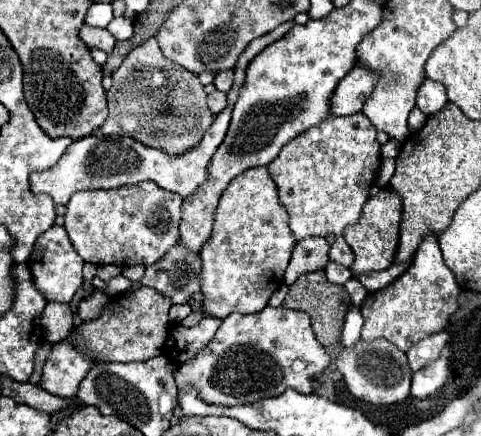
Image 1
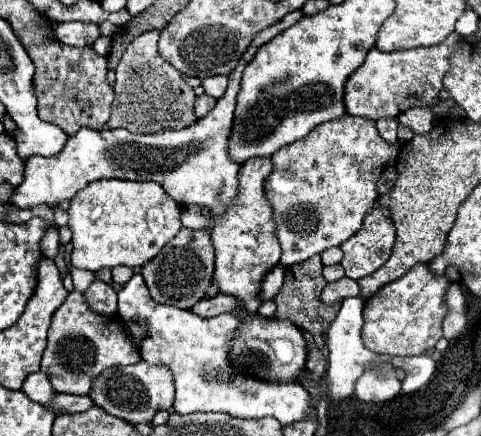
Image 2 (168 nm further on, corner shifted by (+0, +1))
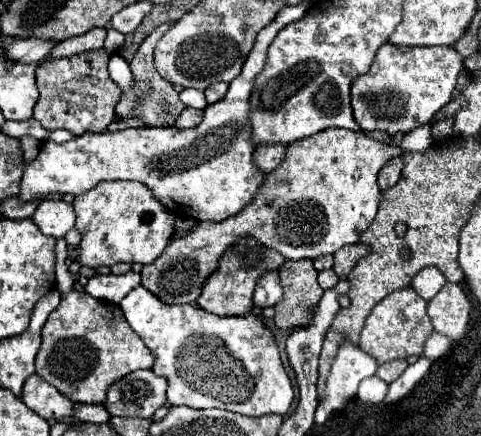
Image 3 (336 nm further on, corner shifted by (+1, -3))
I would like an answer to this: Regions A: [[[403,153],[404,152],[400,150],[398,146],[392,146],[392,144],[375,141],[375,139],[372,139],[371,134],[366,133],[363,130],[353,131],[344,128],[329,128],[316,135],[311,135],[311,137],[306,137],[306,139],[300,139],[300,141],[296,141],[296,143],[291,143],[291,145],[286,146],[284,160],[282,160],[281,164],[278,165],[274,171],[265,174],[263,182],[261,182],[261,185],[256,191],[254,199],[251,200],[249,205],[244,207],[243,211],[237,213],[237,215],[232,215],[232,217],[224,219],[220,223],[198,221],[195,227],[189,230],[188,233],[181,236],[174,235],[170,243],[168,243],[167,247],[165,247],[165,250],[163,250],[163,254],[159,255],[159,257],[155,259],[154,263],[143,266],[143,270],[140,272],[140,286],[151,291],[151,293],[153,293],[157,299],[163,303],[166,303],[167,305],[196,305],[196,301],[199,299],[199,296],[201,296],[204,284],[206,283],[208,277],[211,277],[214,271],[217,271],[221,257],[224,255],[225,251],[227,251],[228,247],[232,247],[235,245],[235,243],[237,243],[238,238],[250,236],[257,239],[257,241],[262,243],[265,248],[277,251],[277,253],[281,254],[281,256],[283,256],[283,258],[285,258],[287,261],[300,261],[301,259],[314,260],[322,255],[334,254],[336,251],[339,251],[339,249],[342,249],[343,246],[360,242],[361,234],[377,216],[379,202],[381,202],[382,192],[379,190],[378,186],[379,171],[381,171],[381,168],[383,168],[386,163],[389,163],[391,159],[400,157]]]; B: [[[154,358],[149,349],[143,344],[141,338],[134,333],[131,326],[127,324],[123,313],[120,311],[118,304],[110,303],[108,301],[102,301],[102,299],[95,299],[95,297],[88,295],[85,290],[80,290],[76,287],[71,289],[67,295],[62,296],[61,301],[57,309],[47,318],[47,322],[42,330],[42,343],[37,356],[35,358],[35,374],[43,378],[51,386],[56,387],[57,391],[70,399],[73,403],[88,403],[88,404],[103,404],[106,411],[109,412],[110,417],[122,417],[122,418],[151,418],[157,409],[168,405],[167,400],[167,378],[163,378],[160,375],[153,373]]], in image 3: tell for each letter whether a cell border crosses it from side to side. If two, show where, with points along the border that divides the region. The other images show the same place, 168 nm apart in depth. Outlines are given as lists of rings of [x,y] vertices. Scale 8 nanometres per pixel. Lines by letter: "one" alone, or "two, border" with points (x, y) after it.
A: one
B: two, border (151, 369), (135, 369), (117, 379), (106, 389), (105, 398), (102, 403)

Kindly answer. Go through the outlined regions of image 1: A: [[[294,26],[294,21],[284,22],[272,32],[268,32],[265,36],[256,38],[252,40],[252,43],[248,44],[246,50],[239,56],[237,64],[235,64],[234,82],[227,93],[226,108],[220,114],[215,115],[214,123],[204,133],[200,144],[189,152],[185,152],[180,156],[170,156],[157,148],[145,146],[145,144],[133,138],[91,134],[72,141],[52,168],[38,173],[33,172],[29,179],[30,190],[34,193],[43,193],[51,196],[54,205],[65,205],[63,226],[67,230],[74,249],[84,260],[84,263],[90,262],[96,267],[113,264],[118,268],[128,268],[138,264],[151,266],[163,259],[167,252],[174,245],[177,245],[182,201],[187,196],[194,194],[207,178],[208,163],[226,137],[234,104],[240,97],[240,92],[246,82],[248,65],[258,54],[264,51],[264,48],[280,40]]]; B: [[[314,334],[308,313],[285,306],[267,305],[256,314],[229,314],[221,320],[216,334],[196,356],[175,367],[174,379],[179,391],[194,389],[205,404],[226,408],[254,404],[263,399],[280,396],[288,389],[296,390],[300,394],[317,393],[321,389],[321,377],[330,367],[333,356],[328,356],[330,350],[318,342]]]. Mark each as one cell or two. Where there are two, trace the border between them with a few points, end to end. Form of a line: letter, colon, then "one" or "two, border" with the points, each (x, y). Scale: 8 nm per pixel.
A: two, border (183, 198), (155, 181), (144, 180), (112, 189), (81, 190), (74, 193), (65, 205)
B: one

